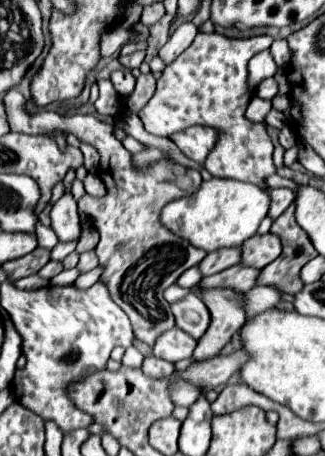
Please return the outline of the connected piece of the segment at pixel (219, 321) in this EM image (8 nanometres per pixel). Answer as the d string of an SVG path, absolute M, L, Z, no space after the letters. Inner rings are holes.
M208 290L202 292L200 298L208 306L212 322L206 336L198 340L194 360L208 360L218 356L224 344L228 344L230 338L244 326L244 310L240 296L232 290Z

